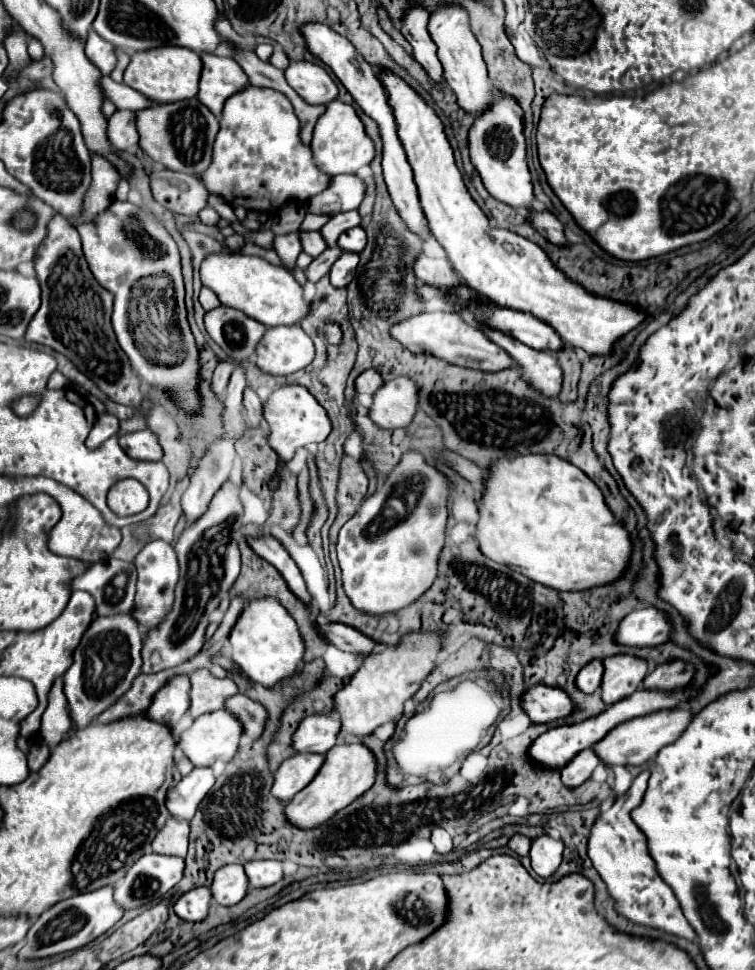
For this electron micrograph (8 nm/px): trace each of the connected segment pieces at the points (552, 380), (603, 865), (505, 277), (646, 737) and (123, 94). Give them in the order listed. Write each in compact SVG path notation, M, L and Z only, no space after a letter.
M479 325L477 327L499 347L503 347L505 351L509 351L509 355L513 355L513 359L517 361L519 369L527 375L529 383L541 391L543 395L549 397L557 397L561 391L561 369L555 361L555 355L551 351L537 351L531 349L527 345L523 345L521 341L517 341L515 337L491 329L487 325Z
M645 769L633 779L629 791L619 795L613 807L595 819L589 835L589 859L593 861L593 867L599 871L601 879L605 881L609 895L617 901L619 905L617 911L621 915L625 915L635 923L657 927L661 931L685 937L689 941L697 941L697 935L687 923L679 907L679 901L675 899L671 887L665 885L665 881L659 877L655 863L649 857L649 851L645 847L645 835L641 835L633 819L629 819L629 811L637 807L643 799L643 793L647 789L647 779L649 779L649 771Z
M377 67L377 77L387 91L387 103L397 123L399 141L413 169L429 229L447 251L447 257L459 271L461 279L465 279L469 287L477 287L481 295L489 295L499 307L545 319L545 323L553 325L561 339L571 347L579 347L587 355L611 355L615 341L633 331L645 319L645 311L631 303L589 293L583 285L565 279L565 273L561 273L561 269L557 271L539 245L513 231L491 227L487 215L463 183L463 175L455 165L453 149L443 133L443 123L437 113L407 81L389 69Z
M661 709L657 713L643 715L641 719L631 719L627 723L617 725L605 739L601 739L593 749L597 749L597 755L607 765L643 765L659 753L661 747L673 743L679 739L679 735L687 729L691 723L693 713L691 709Z
M103 77L103 87L105 87L105 97L113 99L117 109L131 109L131 111L141 111L147 107L153 107L155 101L147 99L139 91L131 89L125 83L115 83L111 77Z

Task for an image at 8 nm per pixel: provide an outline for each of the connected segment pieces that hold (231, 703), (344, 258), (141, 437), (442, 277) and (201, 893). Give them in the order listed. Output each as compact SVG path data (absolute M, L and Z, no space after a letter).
M239 693L225 701L225 709L233 711L241 719L247 737L259 739L263 735L267 723L267 709L259 701L253 701L247 695Z
M343 253L331 267L331 285L333 287L347 287L353 277L355 277L355 269L359 263L359 255L357 253Z
M149 429L137 431L133 435L123 435L119 439L119 445L133 459L141 459L141 461L161 461L161 457L163 457L163 449L161 449L161 445L157 441L157 435L153 431L149 431Z
M425 253L413 261L413 273L421 283L453 283L453 279L457 279L447 259L433 259Z
M195 887L187 893L183 893L173 909L177 913L177 917L181 917L183 921L203 921L207 917L207 909L211 903L211 891L209 887Z

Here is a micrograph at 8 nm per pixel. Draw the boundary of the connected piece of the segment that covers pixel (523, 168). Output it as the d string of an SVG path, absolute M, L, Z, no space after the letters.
M501 99L493 103L493 111L475 119L469 131L469 151L475 169L479 171L485 189L501 203L533 213L533 183L525 159L525 137L523 137L523 109L515 99Z

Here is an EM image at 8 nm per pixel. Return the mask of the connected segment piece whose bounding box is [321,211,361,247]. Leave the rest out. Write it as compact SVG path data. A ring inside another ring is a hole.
M347 211L347 213L337 213L331 217L331 221L321 229L321 233L325 235L325 241L329 243L329 247L337 247L337 239L341 233L345 233L351 227L361 225L361 215L359 211Z

